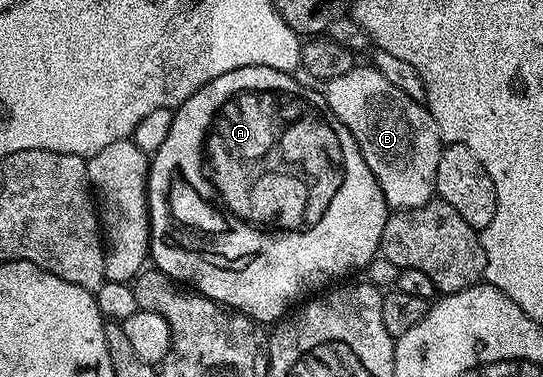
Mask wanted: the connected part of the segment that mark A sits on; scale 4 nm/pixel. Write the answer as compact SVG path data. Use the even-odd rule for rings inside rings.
M254 65L238 67L237 70L228 71L206 83L173 112L166 140L162 142L162 147L158 147L156 153L151 154L148 167L148 251L151 264L172 281L201 293L212 301L217 301L219 305L244 313L257 323L279 322L289 310L311 298L317 291L344 279L339 277L344 277L347 273L359 274L364 271L380 253L382 227L386 227L390 216L384 193L378 187L370 167L366 167L366 159L362 159L362 151L354 135L350 135L350 131L338 119L338 115L330 111L319 88L307 89L302 82L295 81L292 76L291 72L283 73L270 67Z

